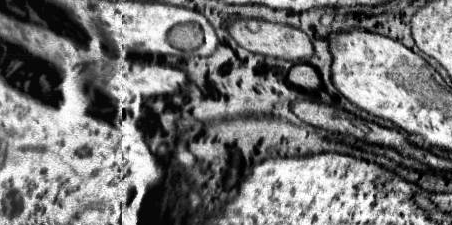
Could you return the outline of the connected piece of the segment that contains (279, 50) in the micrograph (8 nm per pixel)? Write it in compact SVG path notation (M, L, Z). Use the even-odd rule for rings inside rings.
M235 21L229 27L231 37L251 53L261 53L285 61L309 59L315 51L311 39L289 25L279 23L263 23L259 21L259 29L251 29L247 21Z

